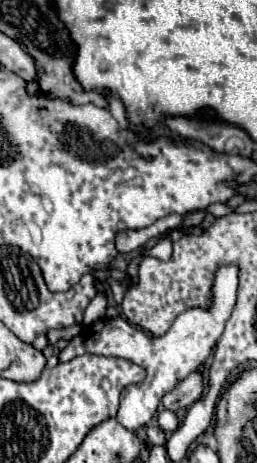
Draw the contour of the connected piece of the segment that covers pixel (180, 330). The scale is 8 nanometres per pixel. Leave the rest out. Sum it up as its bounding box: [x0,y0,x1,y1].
[58,265,238,431]

